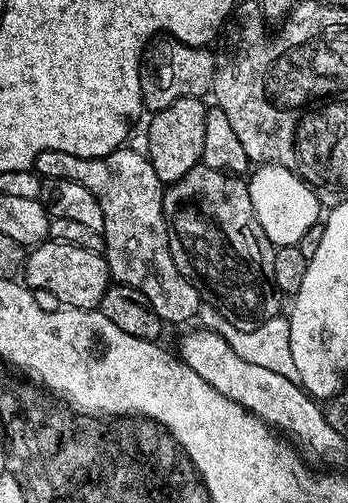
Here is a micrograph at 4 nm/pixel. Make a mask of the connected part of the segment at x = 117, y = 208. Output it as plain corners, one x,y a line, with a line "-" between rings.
123,145
117,151
108,153
104,157
96,157
95,159
85,159
84,157
76,157
72,153
60,153
59,151
45,151
36,157
33,170
37,172
43,180
48,179
71,179
80,185
84,185
84,189
88,189
88,193
92,193
92,197
96,197
96,201
100,201
100,209
104,213
104,225
101,229
101,234
104,236
104,254
106,257
106,264
110,270
110,278
115,284
123,287
131,287
140,293
144,293
144,297
152,305
152,309
162,319
163,324
170,325
170,323
186,323
189,319
193,320
197,316
200,306
200,296
196,288
188,281
188,277
184,277
180,273
180,269
176,269
176,261
172,261
172,253
170,252
170,230
166,228
167,219
164,217
164,209
162,208
164,202
164,185
160,181
160,177
156,177
156,169
152,169
149,158
141,150
129,151
129,146

